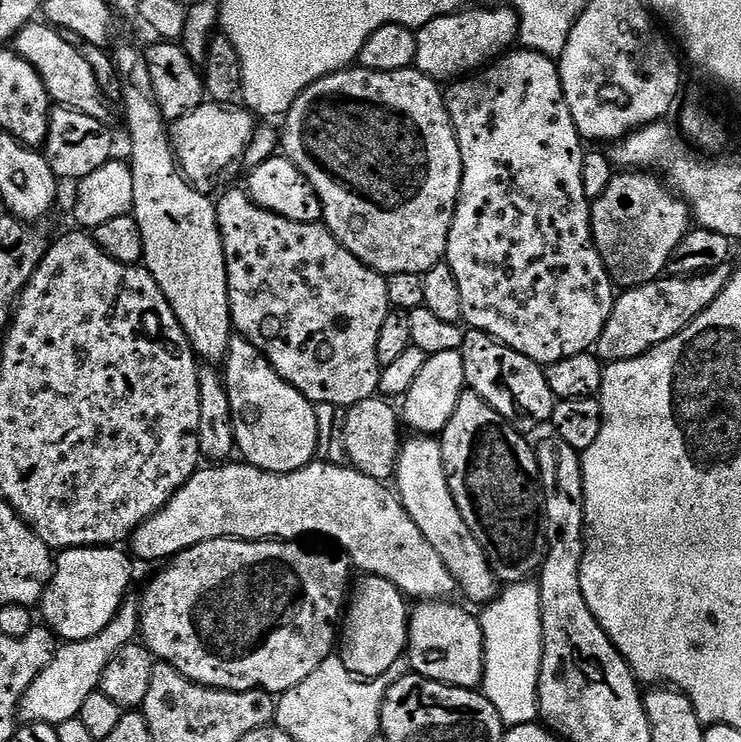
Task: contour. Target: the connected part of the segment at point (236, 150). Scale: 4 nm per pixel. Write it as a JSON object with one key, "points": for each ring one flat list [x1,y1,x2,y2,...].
{"points":[[205,102,190,114,171,121,170,139,176,153,176,163,184,177,198,192,212,194,220,179,244,159,244,151,258,127,251,112,240,106,225,106]]}

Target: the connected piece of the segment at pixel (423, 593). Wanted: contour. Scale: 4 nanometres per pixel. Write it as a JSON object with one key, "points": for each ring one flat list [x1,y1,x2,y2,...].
{"points":[[247,462,232,463,201,467,173,494,170,502,162,506,162,510,137,524,130,533,131,555,137,561,167,562,182,550,207,540,296,542,301,539,299,536,329,536,348,551,347,559,357,569,360,567,361,573,394,582,394,586,398,586,405,597,413,601,448,598,453,595,451,592,457,591,456,580,450,570,446,570,446,562,438,558,438,550,426,542,422,530,414,526,414,518,410,518,404,509,399,495,385,481,370,478,351,466,339,468,336,464,321,462,310,463,293,472,267,472]]}

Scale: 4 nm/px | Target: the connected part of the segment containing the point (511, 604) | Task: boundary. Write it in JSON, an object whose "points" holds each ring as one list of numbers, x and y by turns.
{"points":[[535,579,505,585,493,601,489,601,479,613,478,619,484,636,484,683,482,691,486,699,498,710,505,725,530,724,540,715,540,699,536,691,540,685,542,620,541,590]]}

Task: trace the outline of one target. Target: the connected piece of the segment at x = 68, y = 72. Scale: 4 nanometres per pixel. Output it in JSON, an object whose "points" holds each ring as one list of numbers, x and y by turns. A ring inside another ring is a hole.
{"points":[[33,22,24,27,16,36,14,51,42,78,48,95,52,97,57,105,65,108,73,108,82,114,90,114,90,118,98,118,107,121,110,102,104,97,104,92,98,86,98,78,94,78,94,70,90,70,90,62,70,46,70,42,64,40,64,32,61,29,53,28,47,22]]}

